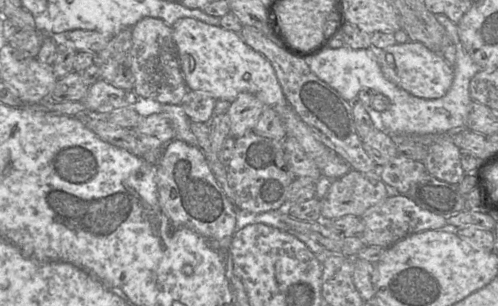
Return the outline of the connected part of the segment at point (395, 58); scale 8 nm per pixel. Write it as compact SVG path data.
M409 40L385 49L377 49L372 45L370 48L375 52L384 76L413 96L423 99L438 99L443 97L452 85L454 72L451 65L440 54L433 52L420 42Z

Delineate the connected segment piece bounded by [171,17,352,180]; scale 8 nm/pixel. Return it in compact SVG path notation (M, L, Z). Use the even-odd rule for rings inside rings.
M188 17L176 21L171 29L189 91L207 92L216 100L229 102L232 102L240 93L250 93L280 116L286 128L286 135L294 137L299 142L323 176L335 180L352 170L345 160L315 138L310 128L299 118L285 98L271 63L250 48L239 33Z

